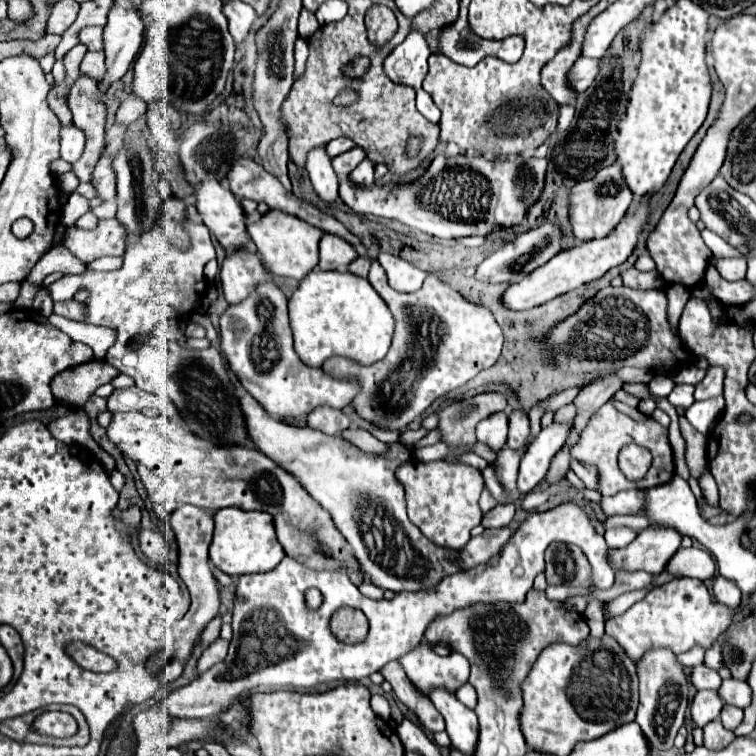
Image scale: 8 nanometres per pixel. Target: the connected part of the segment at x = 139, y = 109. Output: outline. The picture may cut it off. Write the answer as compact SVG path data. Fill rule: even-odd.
M128 95L128 97L124 99L124 103L122 103L122 105L118 107L118 111L116 111L116 123L118 123L120 127L128 127L128 125L134 123L142 113L146 113L144 101L136 99L134 95Z

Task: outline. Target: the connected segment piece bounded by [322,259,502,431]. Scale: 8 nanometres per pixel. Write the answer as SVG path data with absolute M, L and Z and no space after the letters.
M374 259L368 281L378 289L378 295L386 301L396 319L388 355L374 365L358 365L346 357L330 357L324 361L322 369L340 379L356 377L362 383L362 393L352 401L362 419L404 431L410 421L432 405L432 401L460 389L482 369L496 363L502 349L502 329L490 309L468 301L436 275L428 275L416 293L398 293L388 285L382 265Z

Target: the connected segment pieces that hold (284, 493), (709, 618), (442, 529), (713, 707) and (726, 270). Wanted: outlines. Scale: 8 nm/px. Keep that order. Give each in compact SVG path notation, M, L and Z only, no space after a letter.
M130 411L130 413L114 413L112 421L108 425L108 437L110 441L132 461L146 465L150 471L154 471L158 477L164 475L174 475L182 481L182 489L178 493L180 503L192 503L196 507L206 507L206 509L224 509L224 507L240 507L240 509L256 509L256 511L266 511L274 517L274 527L278 541L282 543L286 555L294 557L302 565L310 569L328 569L328 571L338 571L338 569L358 569L358 561L352 555L350 545L346 539L340 535L340 531L334 527L330 513L324 511L308 493L306 489L290 475L286 473L278 463L274 463L270 457L266 457L262 451L256 447L216 447L210 441L204 441L200 437L194 437L184 425L172 423L166 417L146 417L140 411Z
M672 579L666 585L654 587L642 601L632 605L626 613L606 621L606 633L610 637L614 637L622 645L622 649L636 661L636 659L640 659L644 655L646 649L652 649L652 647L668 647L674 653L686 653L694 645L710 647L718 639L718 635L722 631L726 631L726 627L732 621L732 615L734 613L730 609L726 609L724 605L714 601L708 587L700 579Z
M410 457L402 467L396 469L396 477L406 489L410 521L436 545L462 549L470 539L470 531L482 521L482 511L478 507L478 499L484 489L482 473L476 467L460 461L426 463Z
M706 689L706 691L698 691L694 701L692 701L692 719L698 727L704 727L706 723L714 721L720 711L722 711L724 701L718 697L718 691L714 689Z
M732 257L732 259L718 259L716 269L726 281L740 281L746 277L746 259Z

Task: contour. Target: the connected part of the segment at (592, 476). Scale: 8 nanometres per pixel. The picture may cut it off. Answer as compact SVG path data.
M572 461L572 471L580 477L580 481L586 485L586 489L598 491L598 469L594 469L594 465Z

